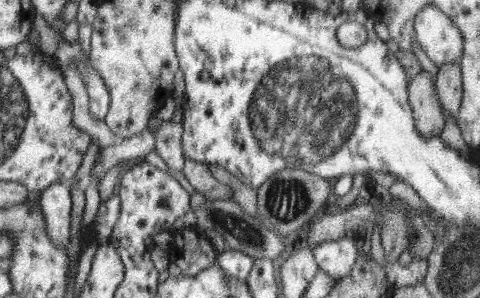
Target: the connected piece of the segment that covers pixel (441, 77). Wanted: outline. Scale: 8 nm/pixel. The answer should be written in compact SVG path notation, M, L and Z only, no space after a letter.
M455 61L439 67L435 91L439 95L439 104L442 104L452 116L458 118L463 93L460 62Z

